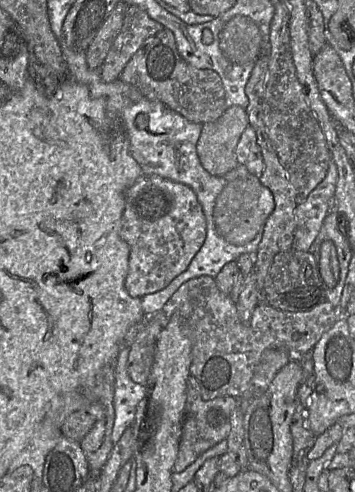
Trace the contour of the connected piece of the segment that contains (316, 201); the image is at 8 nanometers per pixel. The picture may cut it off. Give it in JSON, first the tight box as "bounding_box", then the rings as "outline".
{"bounding_box":[293,160,337,251],"outline":[[[330,160],[326,177],[310,192],[305,202],[298,204],[295,209],[293,248],[310,251],[324,219],[330,212],[330,201],[335,195],[337,180],[337,166]]]}

